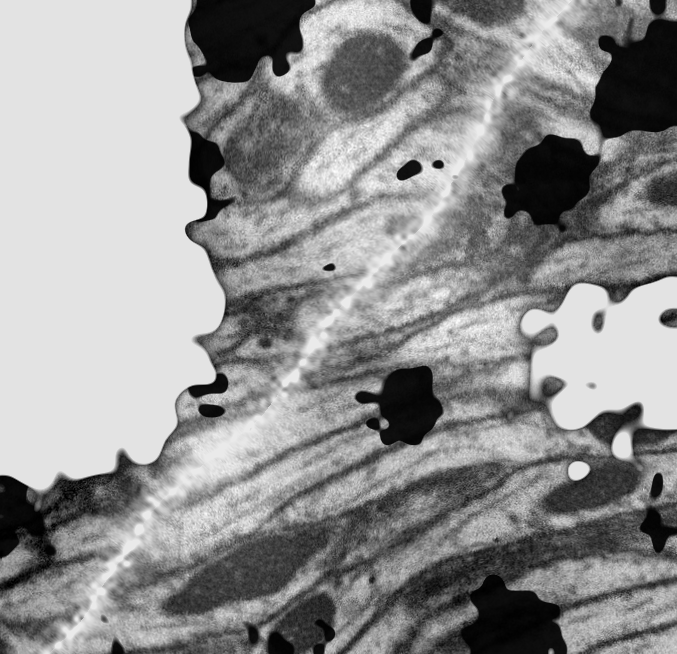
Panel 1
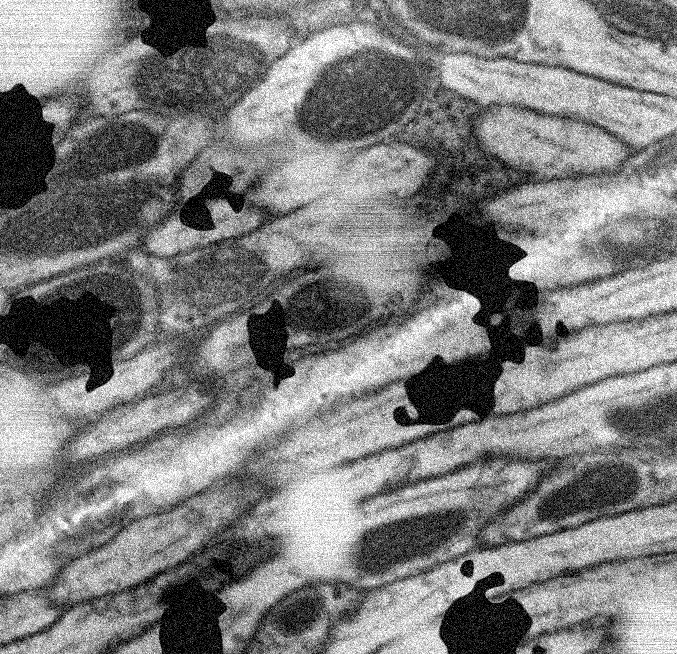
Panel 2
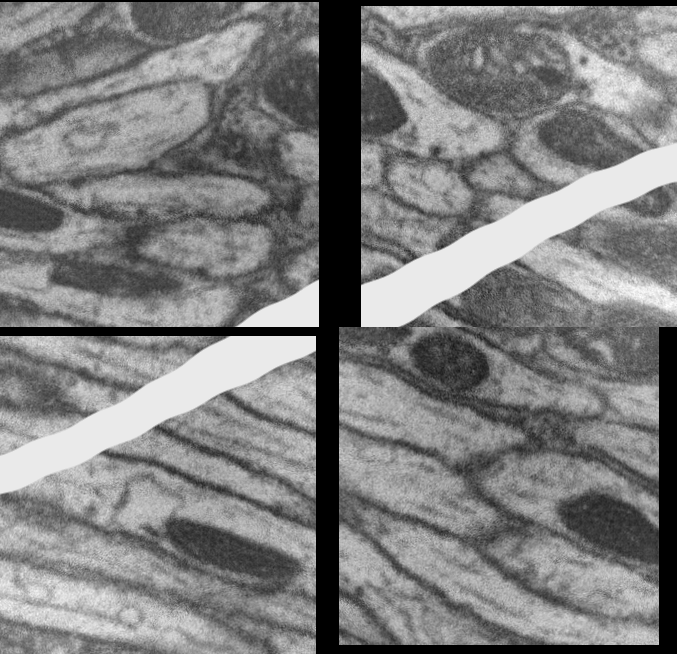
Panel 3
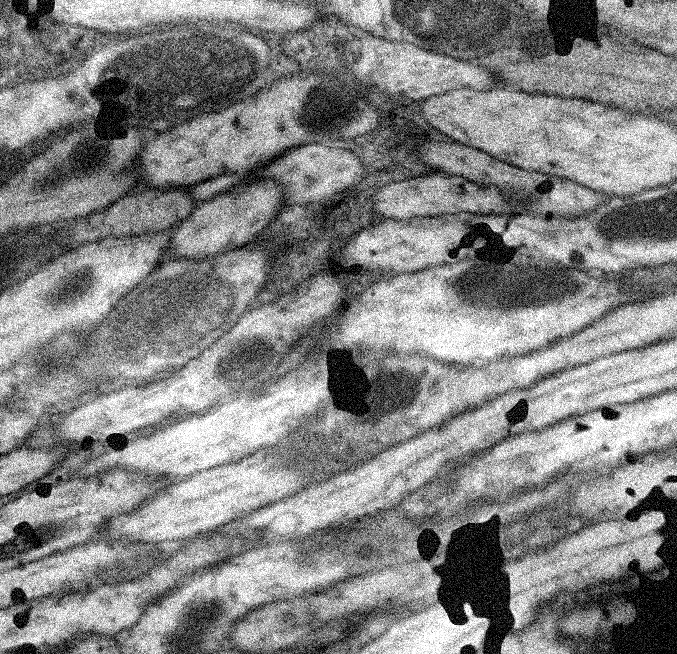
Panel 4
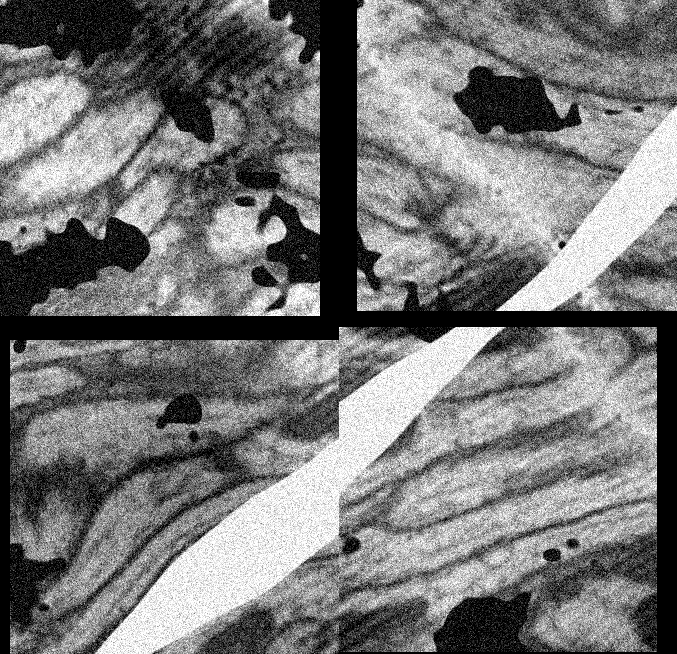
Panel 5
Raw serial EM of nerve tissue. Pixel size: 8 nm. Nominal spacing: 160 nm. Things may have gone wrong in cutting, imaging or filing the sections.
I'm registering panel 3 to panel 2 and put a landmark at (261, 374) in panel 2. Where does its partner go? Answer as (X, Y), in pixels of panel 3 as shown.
(432, 386)

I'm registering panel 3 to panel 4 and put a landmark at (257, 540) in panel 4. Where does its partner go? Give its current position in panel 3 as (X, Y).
(401, 549)

